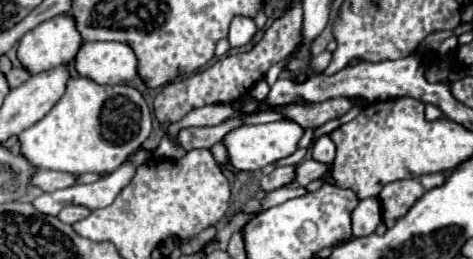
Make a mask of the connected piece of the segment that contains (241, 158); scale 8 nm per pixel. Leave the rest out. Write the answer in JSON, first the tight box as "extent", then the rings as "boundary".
{"extent":[223,120,305,172],"boundary":[[[281,120],[281,122],[271,122],[271,124],[255,124],[255,126],[235,128],[223,138],[223,142],[227,144],[233,168],[255,172],[255,170],[261,170],[281,158],[291,156],[299,148],[299,140],[303,138],[303,132],[305,130],[297,122]]]}

